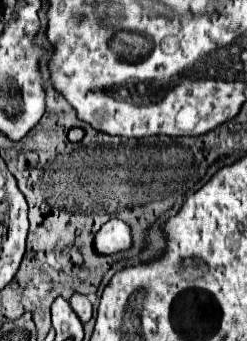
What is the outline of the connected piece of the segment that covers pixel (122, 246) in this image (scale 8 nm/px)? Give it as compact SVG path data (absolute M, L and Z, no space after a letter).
M110 219L94 237L94 247L102 255L114 255L132 247L132 229L122 219Z

